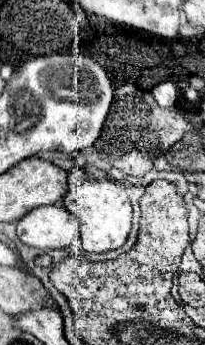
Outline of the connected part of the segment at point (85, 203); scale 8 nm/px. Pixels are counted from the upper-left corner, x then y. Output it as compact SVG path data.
M74 169L70 173L70 189L64 195L64 205L68 211L80 217L80 239L84 251L88 253L106 253L124 245L130 227L132 227L132 205L126 195L126 189L114 181L100 181L88 175L84 169Z

